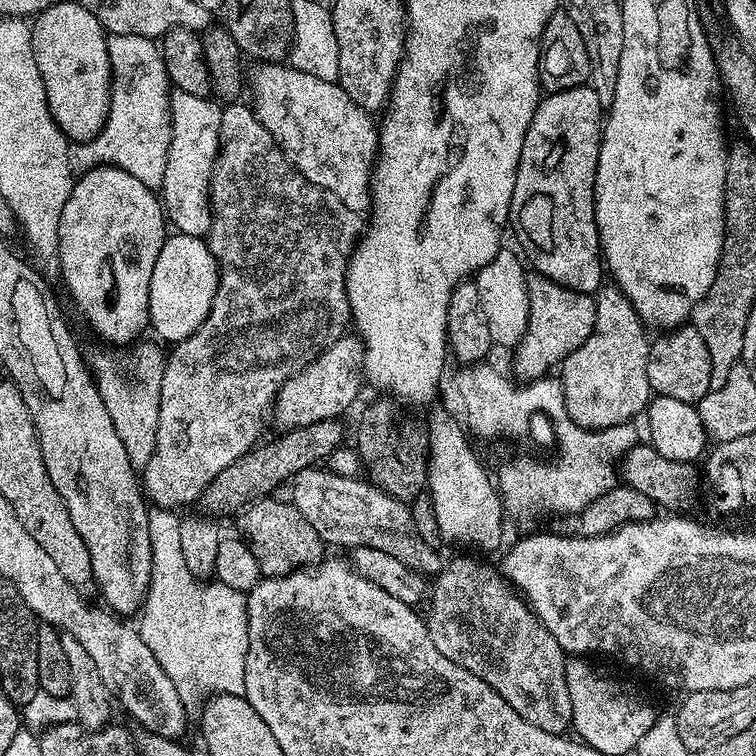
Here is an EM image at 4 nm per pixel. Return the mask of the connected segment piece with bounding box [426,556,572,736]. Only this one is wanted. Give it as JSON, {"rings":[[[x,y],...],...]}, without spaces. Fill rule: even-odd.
{"rings":[[[460,556],[457,560],[452,560],[441,567],[438,575],[434,580],[434,587],[430,592],[430,604],[432,600],[432,609],[426,612],[426,623],[428,625],[428,633],[434,642],[434,646],[438,646],[441,654],[446,654],[446,658],[450,658],[450,662],[454,662],[458,666],[462,666],[466,670],[470,670],[470,674],[474,674],[478,678],[482,678],[482,682],[486,682],[489,686],[500,695],[506,702],[510,702],[510,706],[514,706],[514,710],[518,710],[518,714],[522,714],[522,718],[526,718],[526,722],[530,722],[534,726],[538,726],[542,730],[546,730],[555,736],[565,735],[572,728],[572,707],[570,706],[570,690],[566,690],[566,670],[564,669],[564,661],[566,653],[562,646],[558,646],[558,642],[554,638],[554,634],[550,634],[550,630],[536,617],[536,613],[528,606],[527,600],[520,595],[517,589],[504,578],[499,571],[496,572],[488,564],[483,564],[480,560],[471,560],[468,556]]]}

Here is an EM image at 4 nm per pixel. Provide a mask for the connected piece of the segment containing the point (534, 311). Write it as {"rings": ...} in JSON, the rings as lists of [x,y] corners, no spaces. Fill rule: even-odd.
{"rings":[[[539,274],[528,276],[528,297],[530,318],[526,334],[522,334],[511,353],[512,368],[524,382],[540,380],[563,364],[567,356],[574,354],[574,350],[590,338],[596,317],[596,301],[589,293],[575,292]]]}

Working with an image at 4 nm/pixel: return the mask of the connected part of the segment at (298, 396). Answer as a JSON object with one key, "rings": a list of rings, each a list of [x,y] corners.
{"rings":[[[345,334],[335,340],[329,348],[320,353],[318,359],[307,364],[301,372],[296,372],[281,388],[274,405],[274,420],[280,430],[289,430],[300,426],[310,426],[314,422],[335,420],[343,417],[343,412],[360,396],[362,373],[364,371],[364,346],[355,335]]]}

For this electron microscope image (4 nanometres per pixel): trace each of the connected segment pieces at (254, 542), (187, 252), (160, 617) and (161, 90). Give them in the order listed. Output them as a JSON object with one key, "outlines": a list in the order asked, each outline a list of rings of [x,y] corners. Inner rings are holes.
{"outlines":[[[[265,498],[255,500],[239,513],[240,532],[245,544],[258,558],[261,577],[285,576],[301,566],[315,566],[325,559],[324,539],[302,518],[299,510],[287,499]]],[[[176,232],[175,234],[169,235],[165,239],[162,250],[158,250],[158,258],[154,264],[154,274],[150,280],[150,306],[148,307],[148,323],[150,325],[151,331],[156,331],[158,335],[164,340],[169,340],[169,345],[175,346],[181,344],[186,338],[190,338],[190,334],[194,334],[194,330],[201,328],[206,322],[206,318],[210,314],[210,306],[214,302],[216,297],[216,291],[218,290],[218,282],[220,281],[220,266],[217,264],[214,254],[210,249],[208,249],[207,239],[191,236],[190,234],[182,234],[181,232]]],[[[153,507],[148,513],[152,573],[148,596],[144,599],[144,607],[138,616],[140,637],[142,642],[146,642],[146,646],[150,646],[150,650],[154,650],[154,658],[158,658],[162,670],[170,674],[184,705],[192,706],[196,699],[201,699],[200,688],[205,688],[205,693],[208,694],[225,692],[243,696],[248,653],[247,595],[238,590],[230,590],[230,586],[225,584],[195,577],[190,572],[182,554],[180,521],[181,517],[170,508]]],[[[109,35],[108,53],[112,67],[112,93],[108,117],[104,129],[94,139],[81,140],[71,145],[68,160],[72,163],[72,171],[83,174],[95,168],[121,168],[126,170],[126,174],[134,174],[134,178],[138,178],[138,182],[142,182],[147,188],[159,189],[164,182],[172,141],[172,92],[160,45],[151,36]]]]}

